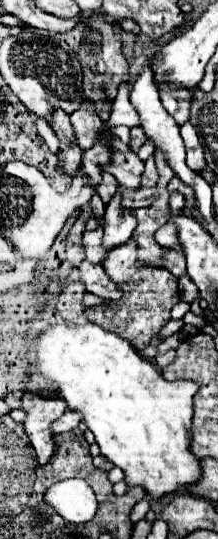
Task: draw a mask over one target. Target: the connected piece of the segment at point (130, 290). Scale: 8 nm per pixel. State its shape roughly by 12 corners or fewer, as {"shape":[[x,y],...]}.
{"shape":[[137,244],[109,252],[103,268],[119,300],[87,308],[137,350],[171,320],[177,278],[141,268]]}

